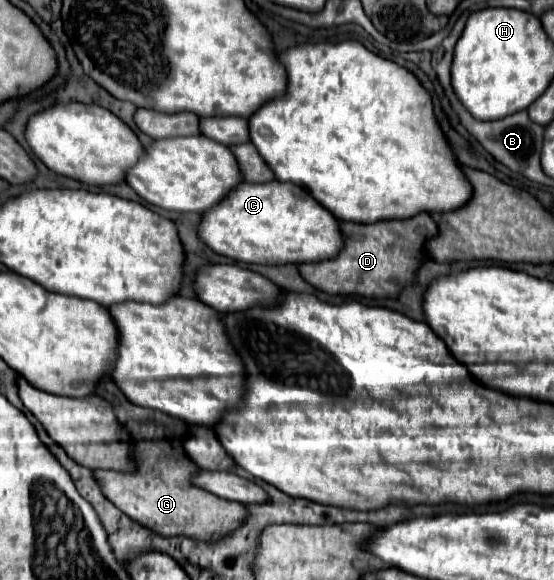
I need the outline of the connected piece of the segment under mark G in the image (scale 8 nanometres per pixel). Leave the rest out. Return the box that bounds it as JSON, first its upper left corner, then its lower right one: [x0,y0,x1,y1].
[96,378,248,542]

